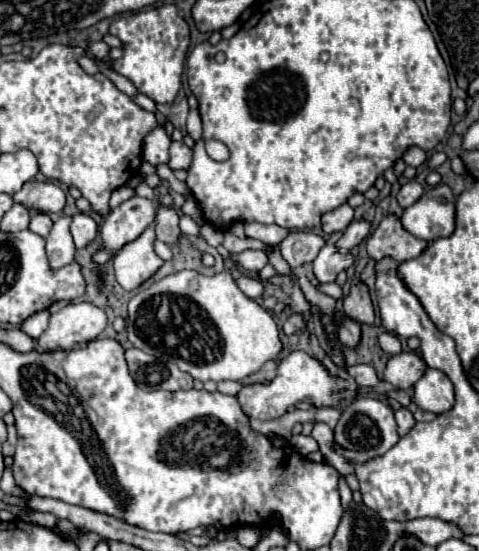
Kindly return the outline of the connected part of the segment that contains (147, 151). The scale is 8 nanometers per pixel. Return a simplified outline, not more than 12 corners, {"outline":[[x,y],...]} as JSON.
{"outline":[[160,125],[146,135],[142,153],[152,165],[170,161],[170,137]]}

